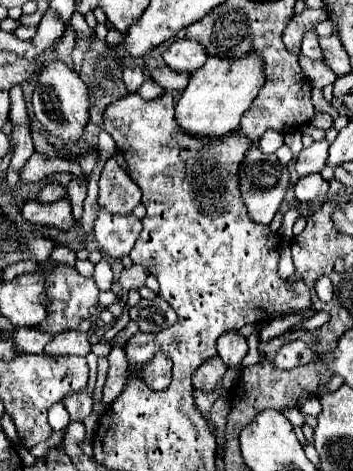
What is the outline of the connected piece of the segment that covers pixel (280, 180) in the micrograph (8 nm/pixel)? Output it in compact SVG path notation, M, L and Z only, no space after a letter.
M249 148L245 158L243 158L243 162L241 162L241 168L239 168L237 176L239 176L239 190L241 190L243 204L247 208L249 218L253 222L257 222L257 224L267 226L273 220L277 208L281 206L285 190L289 186L287 168L277 162L275 154L263 154L259 148Z

